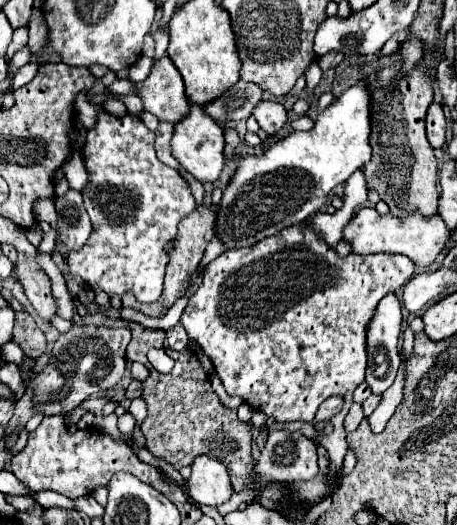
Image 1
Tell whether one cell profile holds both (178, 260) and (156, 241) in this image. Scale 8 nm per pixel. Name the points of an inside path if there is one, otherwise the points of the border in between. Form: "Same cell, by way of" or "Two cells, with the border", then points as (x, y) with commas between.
Two cells, with the border (120, 297), (124, 297), (126, 293), (133, 293), (139, 302), (156, 302), (161, 297), (164, 288), (166, 267), (169, 263), (168, 252)

